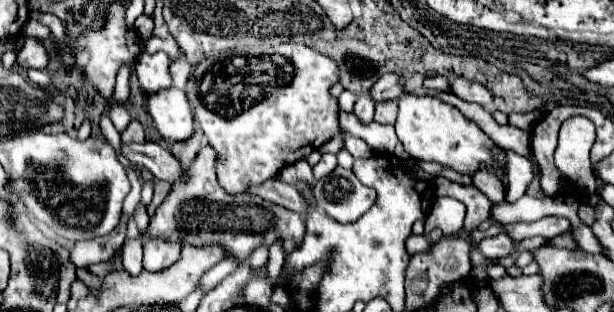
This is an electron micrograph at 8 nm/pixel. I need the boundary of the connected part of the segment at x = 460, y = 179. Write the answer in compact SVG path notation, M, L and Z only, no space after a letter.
M444 169L437 174L437 177L445 177L453 182L457 182L462 185L472 184L472 178L468 175L458 174L454 170Z

